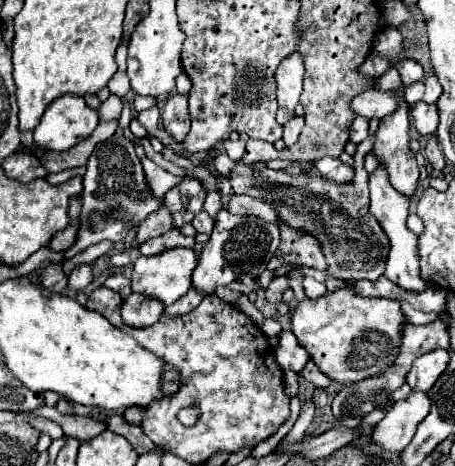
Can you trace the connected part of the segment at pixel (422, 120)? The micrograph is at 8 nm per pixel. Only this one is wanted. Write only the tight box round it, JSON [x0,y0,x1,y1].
[411,101,439,135]

